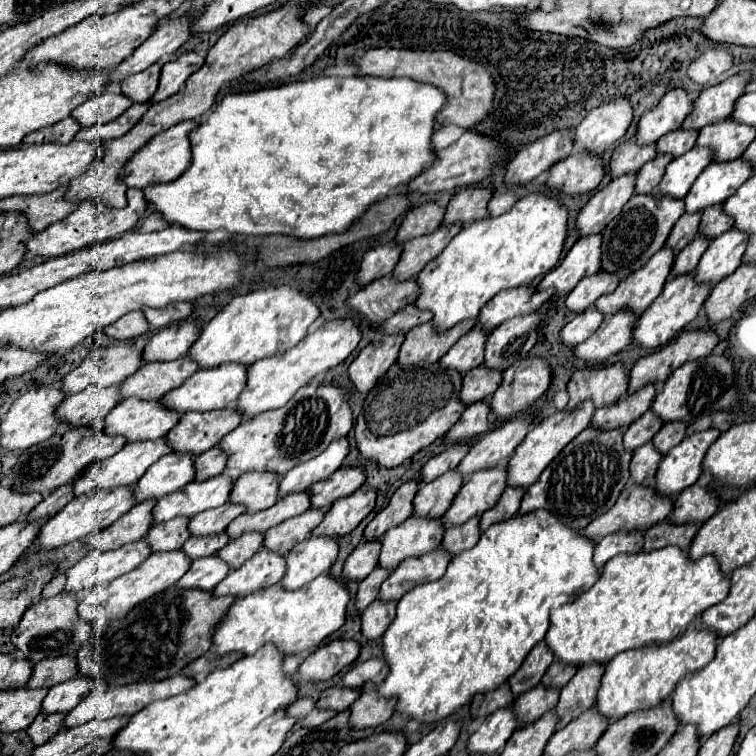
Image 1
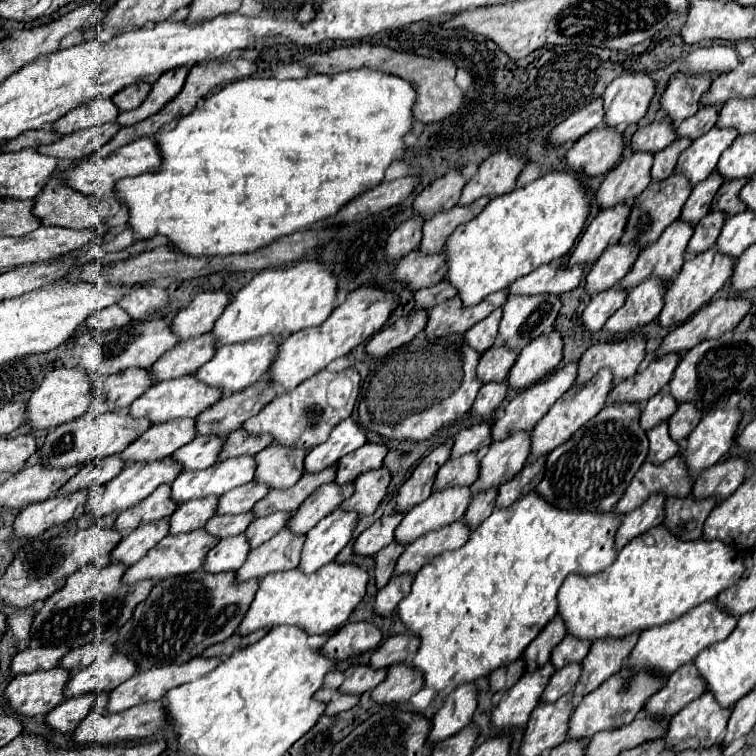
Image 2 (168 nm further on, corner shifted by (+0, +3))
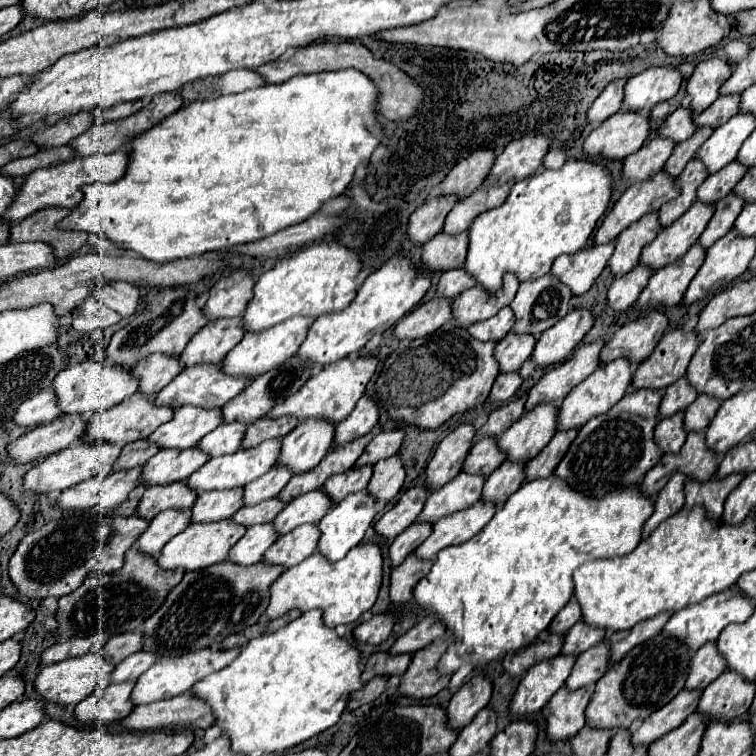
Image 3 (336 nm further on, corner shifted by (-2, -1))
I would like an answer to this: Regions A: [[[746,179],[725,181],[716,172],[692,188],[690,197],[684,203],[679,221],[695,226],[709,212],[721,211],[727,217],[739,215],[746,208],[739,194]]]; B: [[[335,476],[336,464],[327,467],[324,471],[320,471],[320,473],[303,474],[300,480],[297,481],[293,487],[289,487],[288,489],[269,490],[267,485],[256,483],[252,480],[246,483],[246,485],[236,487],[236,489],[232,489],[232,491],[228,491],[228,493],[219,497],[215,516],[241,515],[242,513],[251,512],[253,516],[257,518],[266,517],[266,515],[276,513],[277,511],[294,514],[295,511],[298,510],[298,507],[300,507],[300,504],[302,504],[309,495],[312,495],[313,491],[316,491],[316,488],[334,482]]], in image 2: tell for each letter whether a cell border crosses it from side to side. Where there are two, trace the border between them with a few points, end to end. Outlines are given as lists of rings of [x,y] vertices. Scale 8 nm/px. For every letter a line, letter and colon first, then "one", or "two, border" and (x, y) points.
A: two, border (725, 182), (715, 192), (709, 204), (709, 211)
B: two, border (269, 490), (250, 509), (251, 511)

